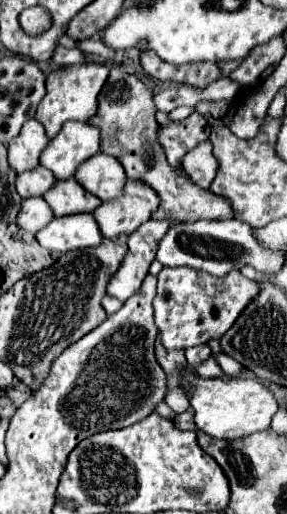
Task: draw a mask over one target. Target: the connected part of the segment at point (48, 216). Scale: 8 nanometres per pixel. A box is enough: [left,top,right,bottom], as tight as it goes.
[17,197,53,233]

